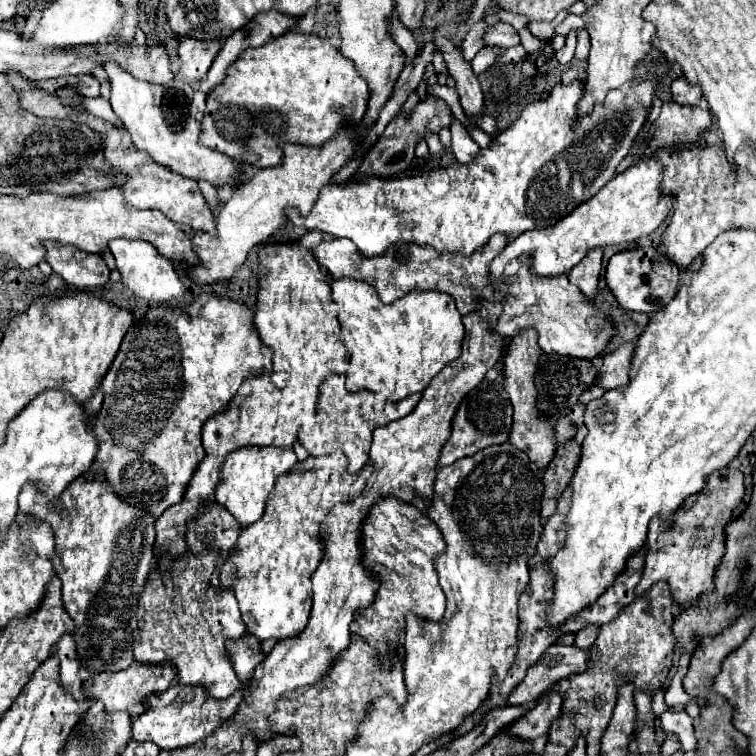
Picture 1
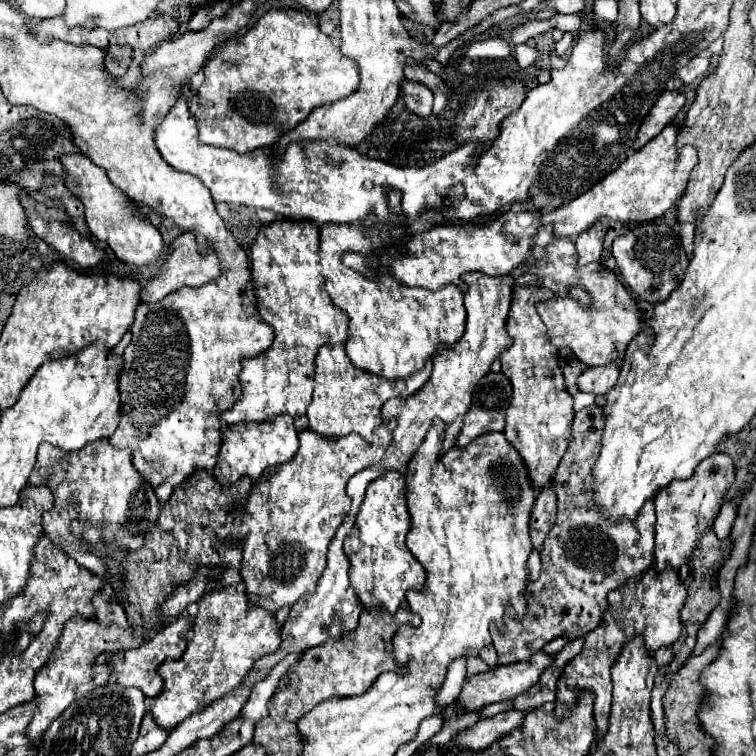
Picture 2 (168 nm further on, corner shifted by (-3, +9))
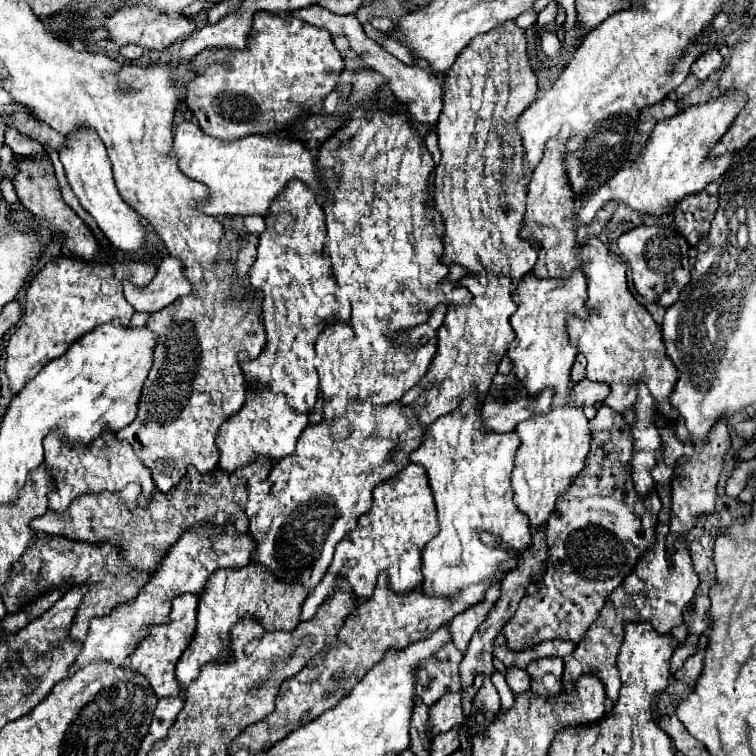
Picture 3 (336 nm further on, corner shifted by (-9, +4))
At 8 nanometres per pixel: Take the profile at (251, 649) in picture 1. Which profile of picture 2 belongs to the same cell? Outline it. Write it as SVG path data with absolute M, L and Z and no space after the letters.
M243 581L205 593L197 605L199 613L195 617L193 639L189 641L181 659L163 661L159 667L159 675L163 677L165 687L149 707L155 721L167 731L215 699L239 687L253 663L259 657L277 651L281 645L281 629L273 619L273 611L253 607L245 595Z

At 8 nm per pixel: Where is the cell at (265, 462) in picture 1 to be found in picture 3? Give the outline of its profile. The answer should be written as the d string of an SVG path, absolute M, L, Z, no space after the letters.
M249 392L245 406L223 424L217 440L217 448L221 452L219 468L223 472L235 472L241 466L253 464L259 456L265 456L271 462L277 462L295 452L297 440L307 426L307 414L295 414L287 404L283 394L271 392Z

